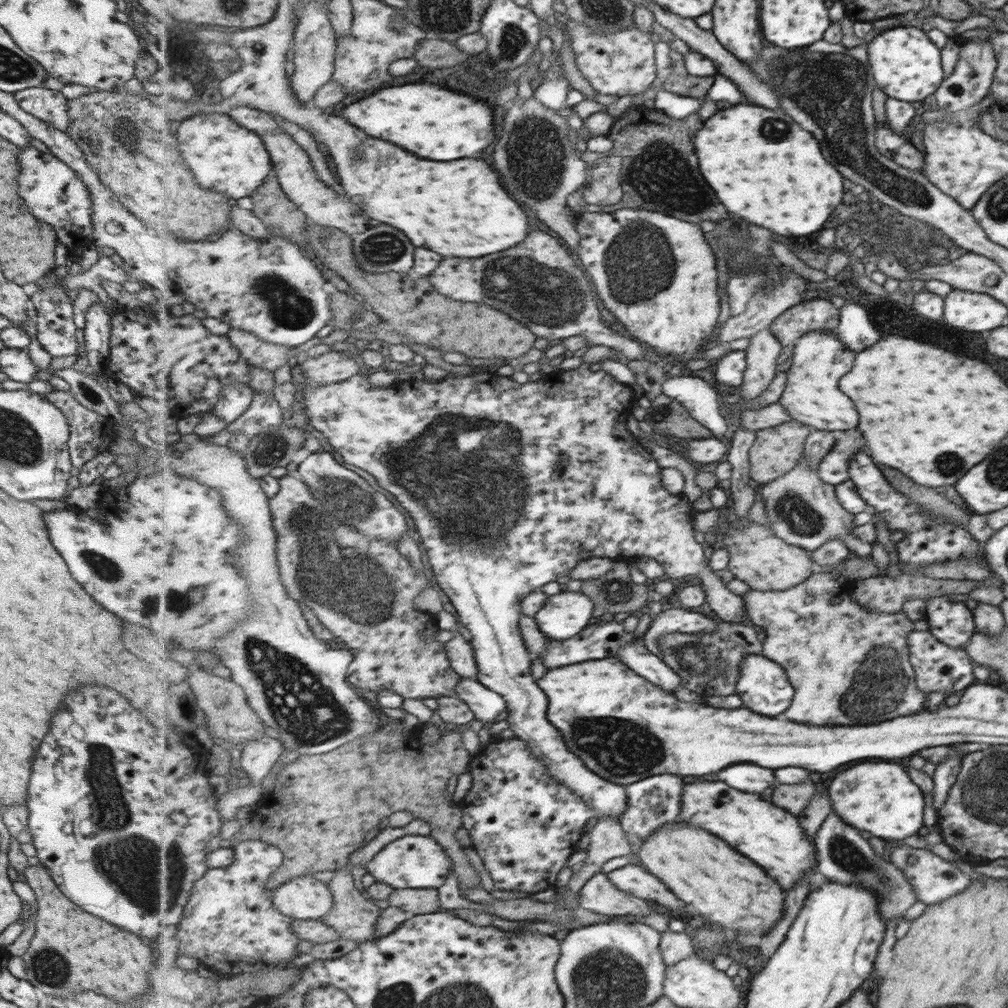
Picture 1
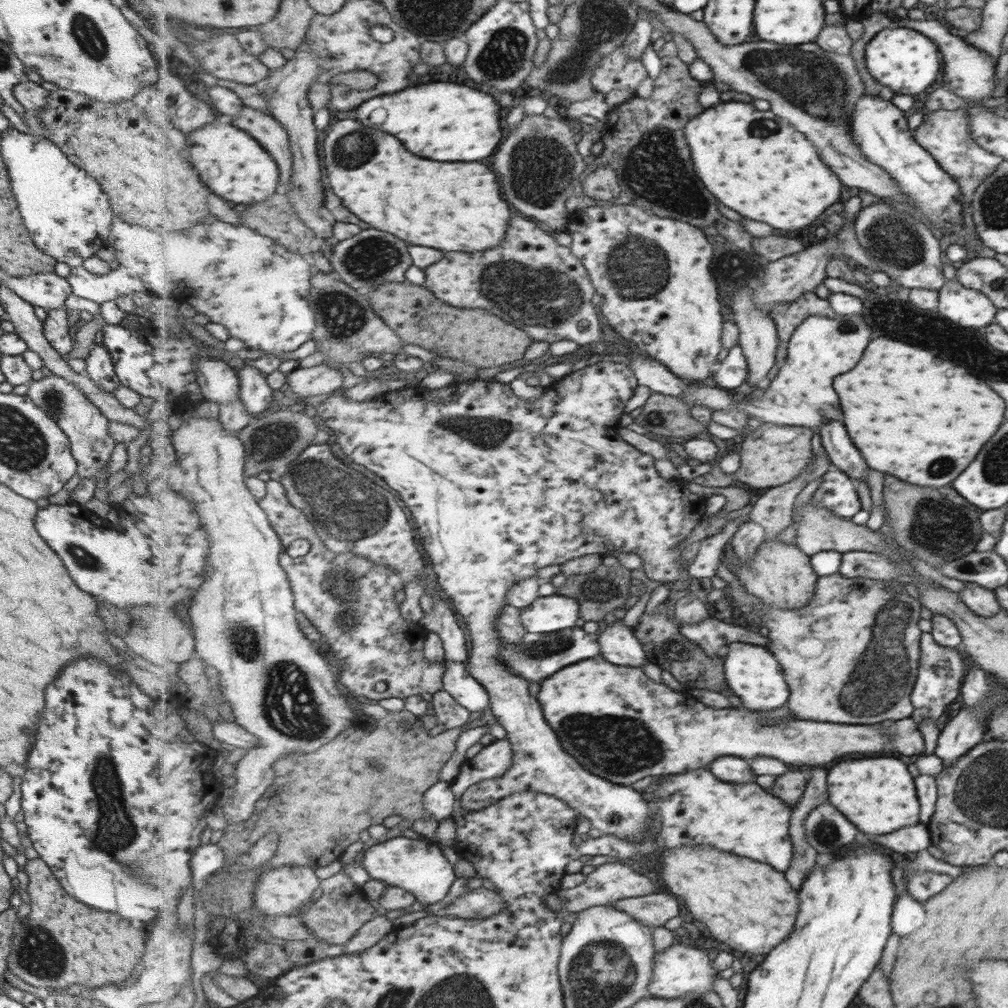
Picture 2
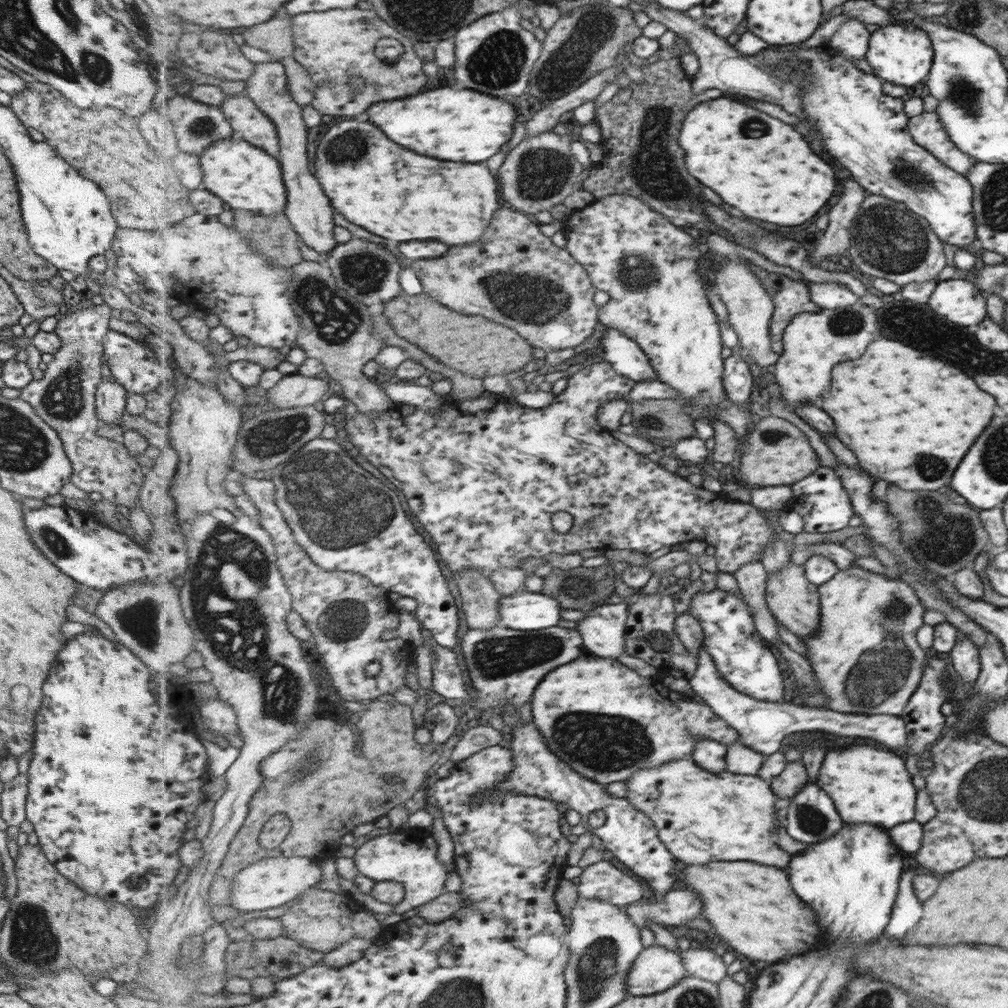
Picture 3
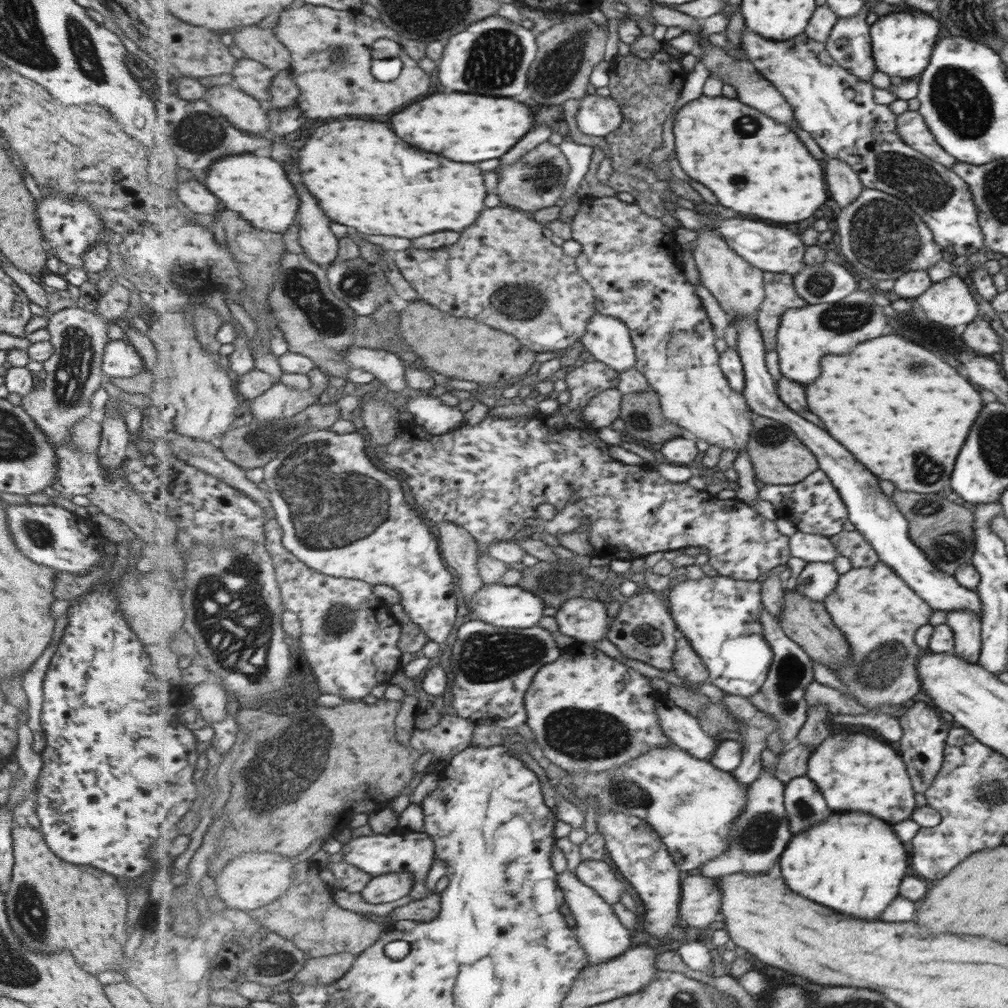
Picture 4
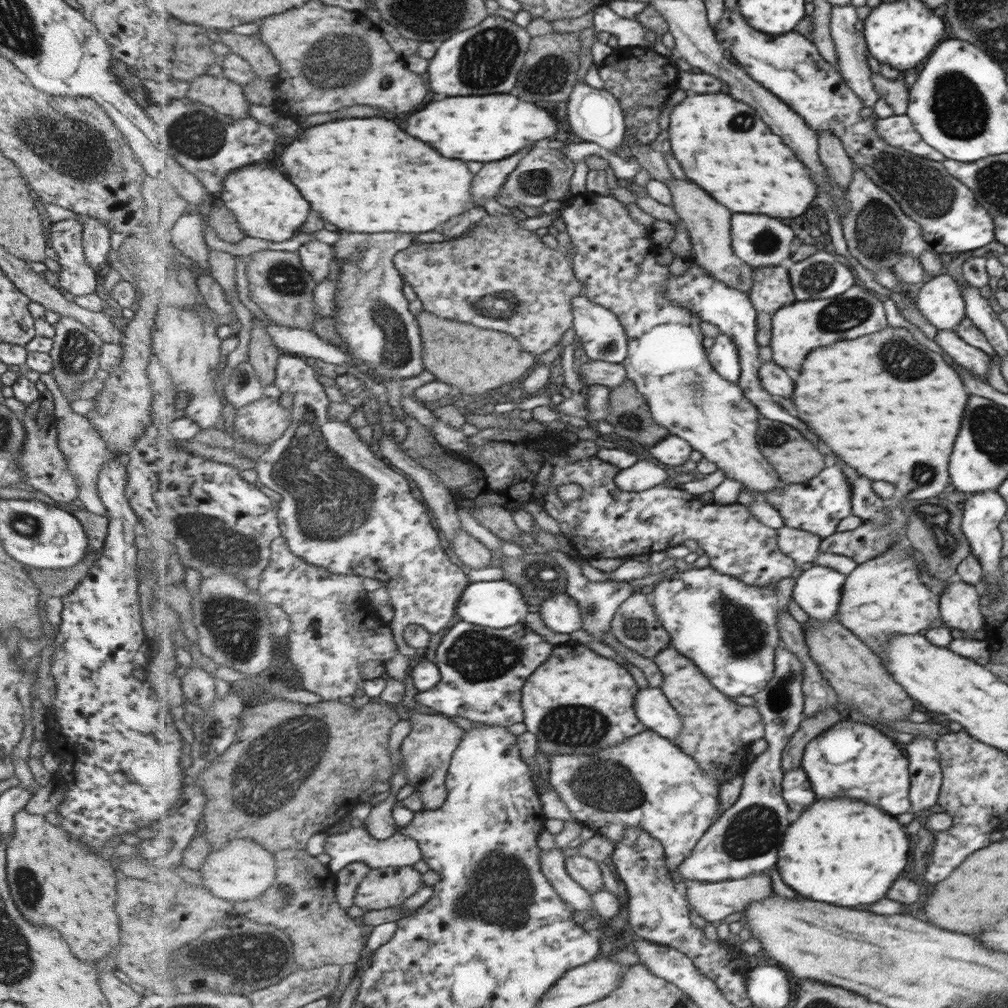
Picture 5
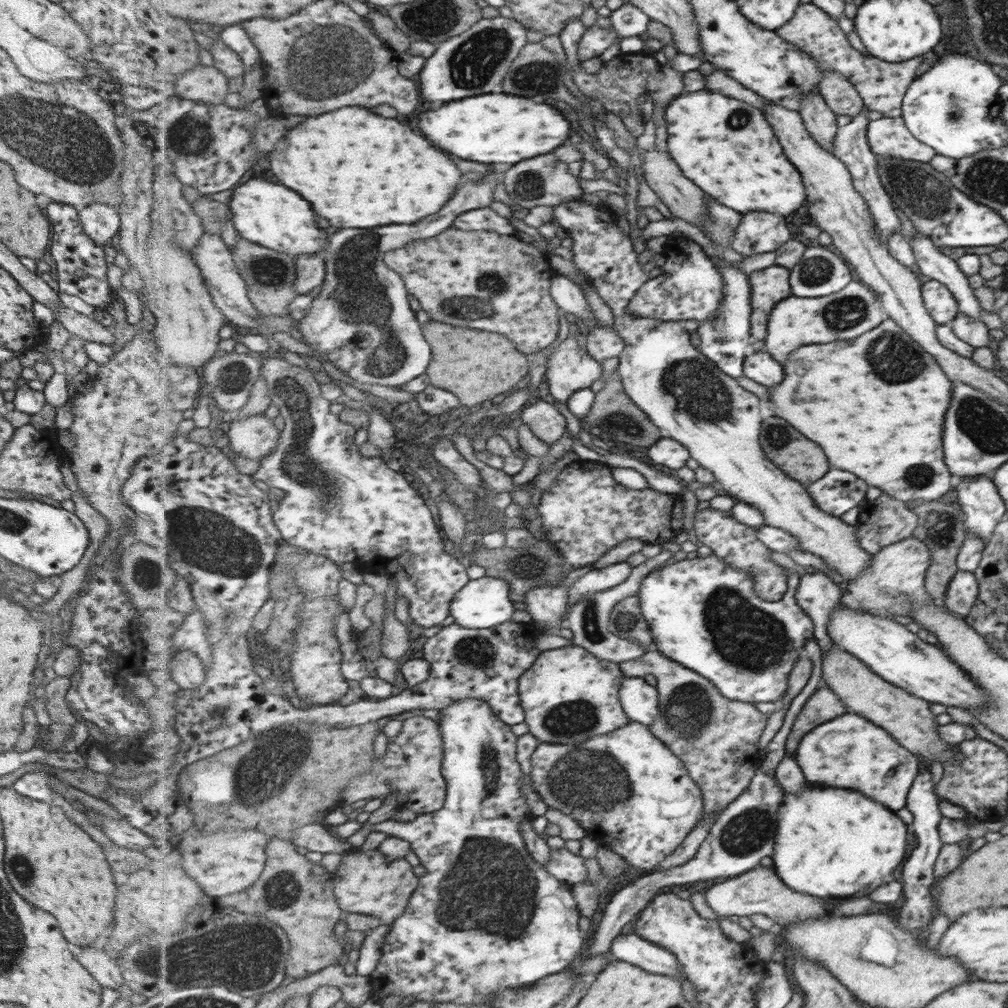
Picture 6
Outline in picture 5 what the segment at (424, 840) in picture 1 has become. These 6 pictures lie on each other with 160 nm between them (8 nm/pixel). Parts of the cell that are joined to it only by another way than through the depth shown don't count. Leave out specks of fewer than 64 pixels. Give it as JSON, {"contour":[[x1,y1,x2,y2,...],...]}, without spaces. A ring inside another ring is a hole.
{"contour":[[366,827,351,828,344,833,322,836,324,853,331,858,329,867,333,873,338,873,354,862,366,862,370,868,387,867,412,867,419,860,423,860,423,849,419,847,419,841,397,832,395,836,387,840,375,840]]}

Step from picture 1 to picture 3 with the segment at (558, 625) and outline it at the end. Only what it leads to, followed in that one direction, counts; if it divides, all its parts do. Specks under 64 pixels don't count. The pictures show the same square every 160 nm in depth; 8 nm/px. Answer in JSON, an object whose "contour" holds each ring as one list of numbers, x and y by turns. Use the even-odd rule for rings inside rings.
{"contour":[[517,592,500,600,503,626,515,630,540,631,561,622,562,604,551,596,535,592]]}

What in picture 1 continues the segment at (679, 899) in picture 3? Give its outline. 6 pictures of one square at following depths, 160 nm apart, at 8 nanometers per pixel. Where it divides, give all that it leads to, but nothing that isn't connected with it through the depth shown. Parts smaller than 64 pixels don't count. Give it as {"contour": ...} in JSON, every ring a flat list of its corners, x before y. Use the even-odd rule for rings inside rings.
{"contour":[[598,872,579,892,579,907,607,916,649,916,657,908,645,899,619,890,606,875]]}

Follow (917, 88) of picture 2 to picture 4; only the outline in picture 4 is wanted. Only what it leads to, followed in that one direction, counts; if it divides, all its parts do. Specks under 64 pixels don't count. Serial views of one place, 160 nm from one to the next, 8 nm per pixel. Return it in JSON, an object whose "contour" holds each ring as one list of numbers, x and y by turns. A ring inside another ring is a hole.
{"contour":[[903,9,902,11,891,11,877,17,871,26,868,26,871,36,870,49,876,70,887,74,887,76,899,76,903,80,917,80,922,74,923,68,929,66,929,52,935,44,939,24,929,18,924,11,918,9]]}

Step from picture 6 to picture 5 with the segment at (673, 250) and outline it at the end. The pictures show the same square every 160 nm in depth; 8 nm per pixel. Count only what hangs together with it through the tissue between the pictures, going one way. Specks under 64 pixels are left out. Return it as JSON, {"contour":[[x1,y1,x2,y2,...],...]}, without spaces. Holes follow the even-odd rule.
{"contour":[[695,262,683,274,674,274,670,276,666,282,667,298,679,303,681,307,693,310,693,313,707,323,716,325,722,334,729,336,739,350,739,356,742,366,742,374,740,382,737,384,744,393,758,406,761,414,771,420,781,420,785,424,791,424,793,428,799,428,811,442,819,444,819,438,807,428,807,424,803,420,799,420,797,416,791,416,785,408,781,408,775,400,773,394,767,391,761,383,761,365,763,359,759,358,759,342,758,342,758,313,754,308,749,293,745,291,731,288,724,282,717,280,714,276,708,275,708,272]]}

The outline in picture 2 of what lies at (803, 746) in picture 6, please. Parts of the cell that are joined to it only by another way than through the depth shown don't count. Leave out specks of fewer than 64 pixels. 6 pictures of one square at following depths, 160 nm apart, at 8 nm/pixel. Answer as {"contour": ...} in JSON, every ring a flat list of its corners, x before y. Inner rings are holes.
{"contour":[[897,758,845,760,827,770,827,794,839,812,851,816,851,824,865,834,889,834,901,826,917,824,919,804,911,774]]}

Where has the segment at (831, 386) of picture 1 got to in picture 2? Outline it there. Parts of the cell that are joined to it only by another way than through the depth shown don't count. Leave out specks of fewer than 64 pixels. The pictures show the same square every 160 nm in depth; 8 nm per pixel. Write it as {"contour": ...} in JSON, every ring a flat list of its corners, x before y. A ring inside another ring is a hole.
{"contour":[[861,314,855,316,839,316,827,318,825,316,811,316,807,318,801,326,797,327,793,337,791,338,787,358,783,363,779,364,778,374,768,383,766,393,761,398,752,401,735,400,728,390,720,389,714,384,697,384,695,388,691,388,690,393,684,398,686,402,694,402,706,406,713,411,731,410,732,408,740,408,747,413,748,418,758,418,763,423,773,423,778,425,789,425,793,428,812,427,818,430,819,426,827,420,839,420,841,422,841,414,839,414,839,404,837,404,837,396,831,388,831,380,837,374,843,374,847,370,851,370,855,366,855,362,859,360,863,348,869,342,869,328,862,319]]}

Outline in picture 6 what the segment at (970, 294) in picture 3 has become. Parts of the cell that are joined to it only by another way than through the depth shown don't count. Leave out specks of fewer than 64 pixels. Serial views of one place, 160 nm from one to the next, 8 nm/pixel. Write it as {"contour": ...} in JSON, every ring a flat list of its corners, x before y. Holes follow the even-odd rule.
{"contour":[[930,279,921,285,921,295,936,326,947,325,958,315,957,300,946,285]]}

